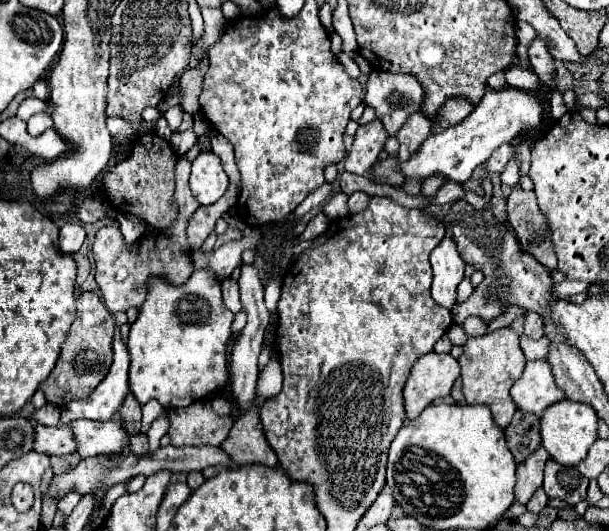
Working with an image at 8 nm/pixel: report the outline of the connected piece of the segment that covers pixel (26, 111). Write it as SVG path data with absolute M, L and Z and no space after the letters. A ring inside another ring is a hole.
M28 96L20 106L18 106L18 110L16 110L16 114L20 114L20 118L22 120L28 120L32 114L36 114L36 112L48 112L48 102L42 102L42 100L38 100L38 98L34 98L34 96Z

